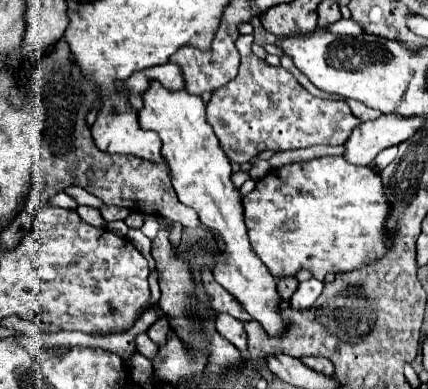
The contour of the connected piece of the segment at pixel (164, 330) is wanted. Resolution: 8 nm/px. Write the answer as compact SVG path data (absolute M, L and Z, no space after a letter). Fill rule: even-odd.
M159 318L149 330L147 330L147 336L153 340L153 342L157 342L157 344L161 344L161 342L167 342L167 334L171 332L171 326L169 326L169 322L167 322L167 318Z

